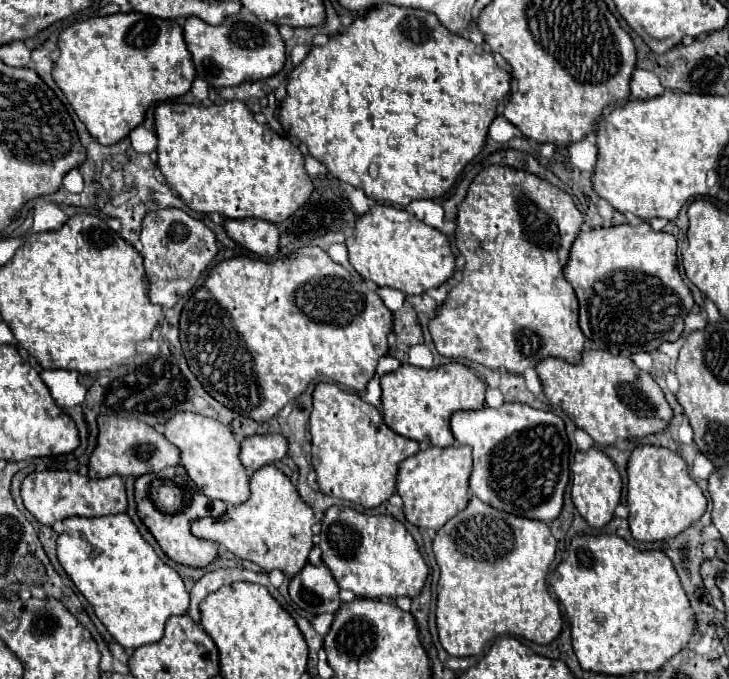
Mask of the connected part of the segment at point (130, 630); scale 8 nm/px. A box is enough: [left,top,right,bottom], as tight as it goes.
[57,514,189,650]

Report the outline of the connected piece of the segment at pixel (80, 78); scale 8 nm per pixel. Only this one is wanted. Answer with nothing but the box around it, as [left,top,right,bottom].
[53,12,195,144]

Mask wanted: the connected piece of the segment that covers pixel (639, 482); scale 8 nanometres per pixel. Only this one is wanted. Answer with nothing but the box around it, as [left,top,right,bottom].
[627,446,707,542]

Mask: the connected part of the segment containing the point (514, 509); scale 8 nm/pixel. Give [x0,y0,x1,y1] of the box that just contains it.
[453,404,569,522]

